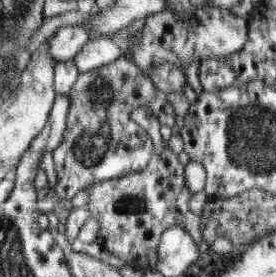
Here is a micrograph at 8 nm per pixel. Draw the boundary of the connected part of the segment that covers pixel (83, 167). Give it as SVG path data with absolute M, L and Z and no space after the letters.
M125 57L81 73L71 88L68 123L64 139L53 149L54 168L57 172L55 193L57 199L71 199L95 180L108 180L133 174L147 167L153 155L149 135L131 119L131 111L139 106L159 107L163 119L160 125L175 125L176 110L167 94L142 75L135 63Z

